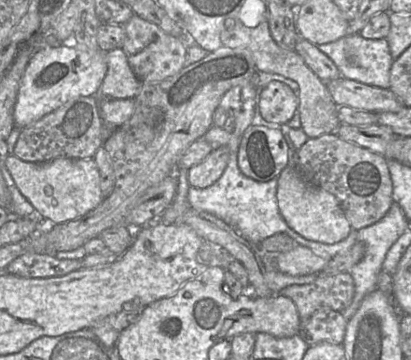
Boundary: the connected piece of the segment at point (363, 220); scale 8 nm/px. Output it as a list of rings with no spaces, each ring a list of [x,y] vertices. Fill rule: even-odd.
[[[335,133],[309,138],[295,152],[293,163],[309,183],[337,198],[353,229],[380,221],[394,203],[388,160],[367,148],[344,141]]]

